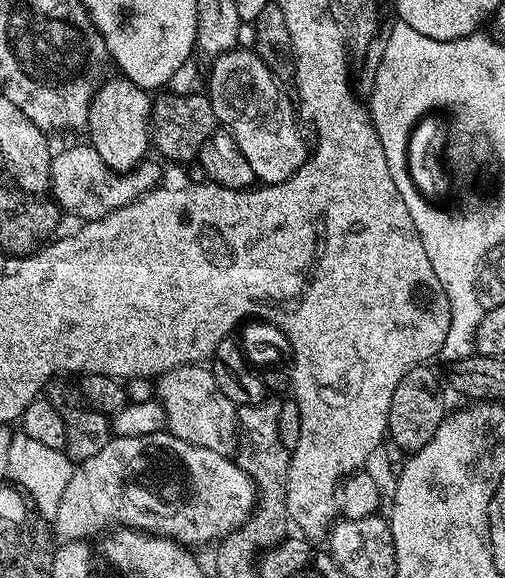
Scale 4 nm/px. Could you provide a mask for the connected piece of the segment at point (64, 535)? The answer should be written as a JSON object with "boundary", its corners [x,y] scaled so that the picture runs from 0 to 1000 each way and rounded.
{"boundary":[[[325,742],[293,754],[228,754],[186,791],[149,803],[139,839],[131,839],[131,853],[123,853],[123,867],[115,870],[115,888],[99,901],[99,919],[119,939],[172,931],[188,922],[190,912],[224,908],[341,933],[358,943],[412,939],[469,919],[507,882],[507,858],[499,827],[465,798],[424,784],[424,777],[376,770]]]}

